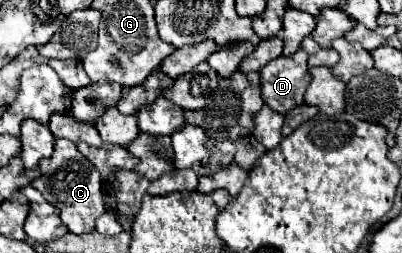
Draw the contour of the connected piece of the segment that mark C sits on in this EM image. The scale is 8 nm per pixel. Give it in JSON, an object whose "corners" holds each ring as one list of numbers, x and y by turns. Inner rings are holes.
{"corners":[[58,139,54,145,54,153,48,159,40,161,42,177,32,181,32,187,38,189,46,201,60,209,60,219,72,233,92,233,96,229,96,219,104,213,102,201,102,179,100,173,82,157,76,149,76,143]]}

